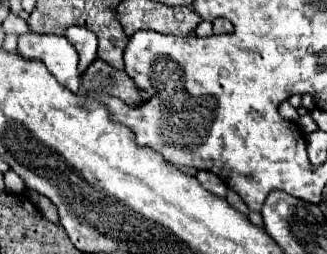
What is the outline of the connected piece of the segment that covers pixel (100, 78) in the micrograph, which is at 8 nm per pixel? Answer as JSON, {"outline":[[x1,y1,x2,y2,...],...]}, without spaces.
{"outline":[[95,59,87,71,81,75,81,85,87,93,91,91,103,91,107,95,119,97,127,105,139,105,143,99,137,93,137,87,133,79,125,71,117,71,105,61]]}

